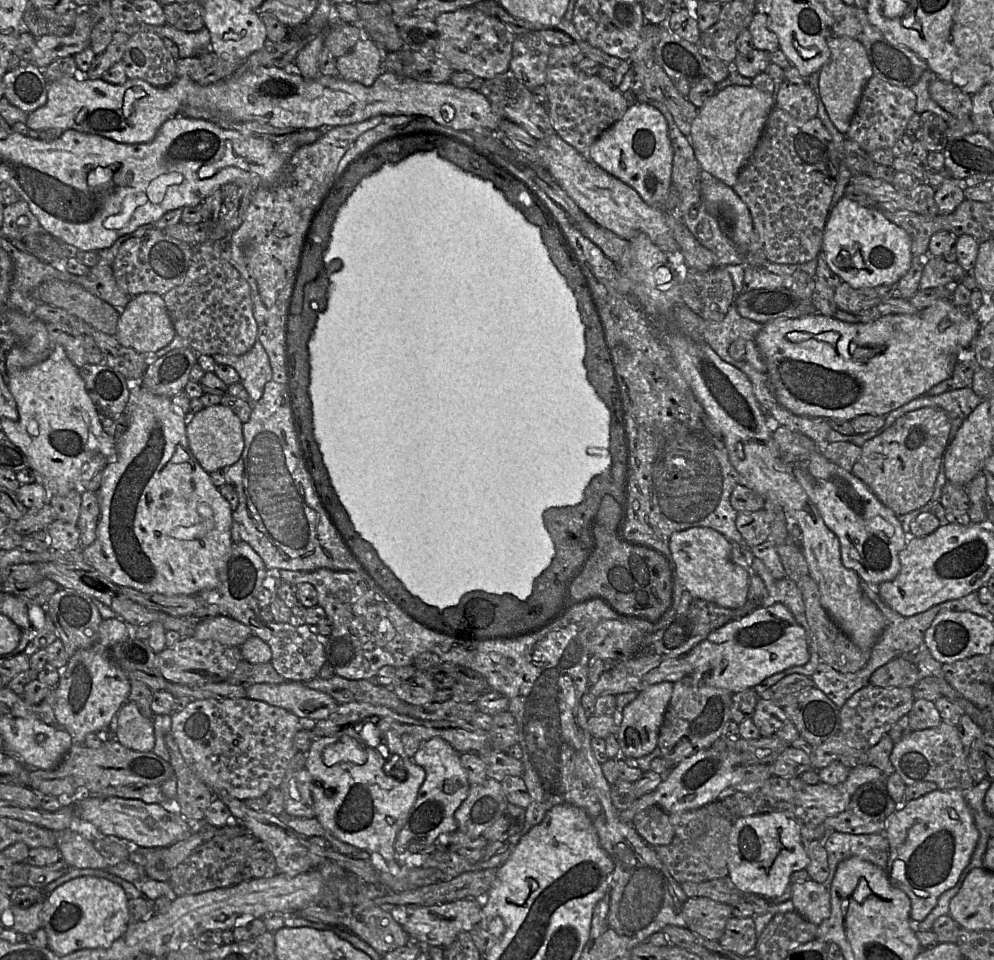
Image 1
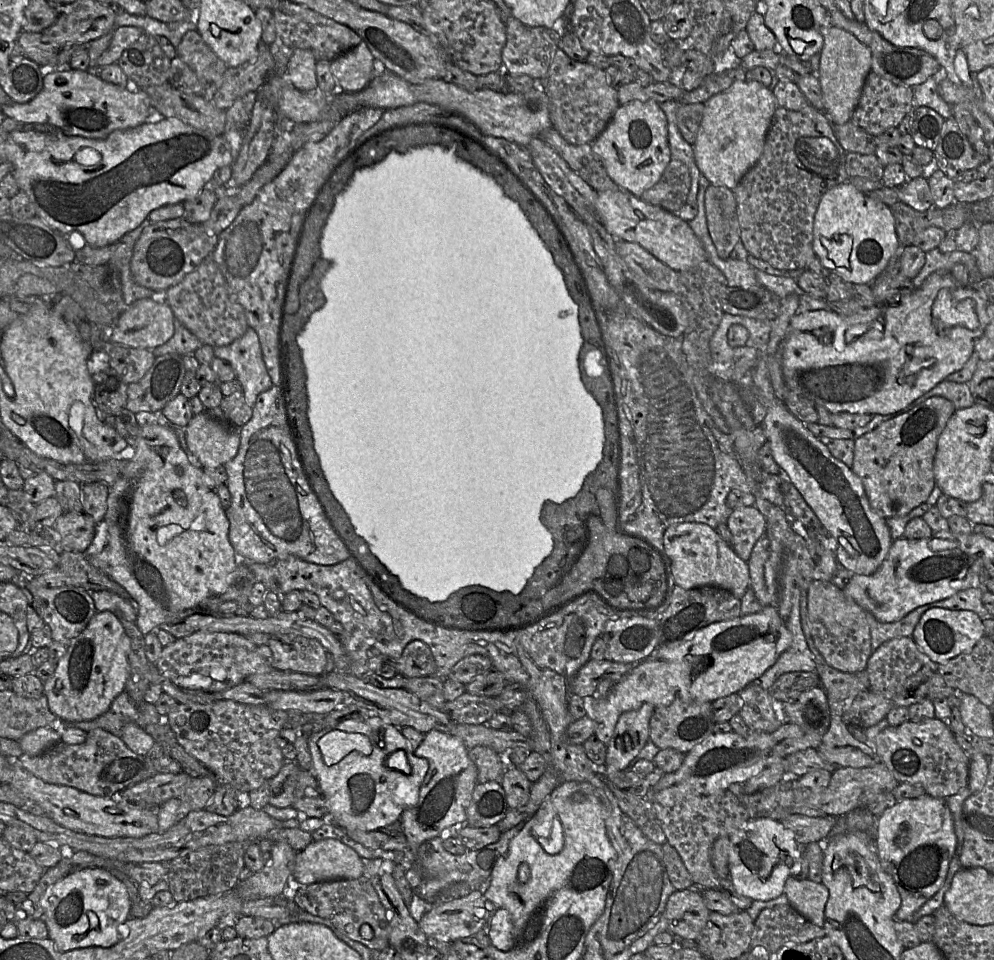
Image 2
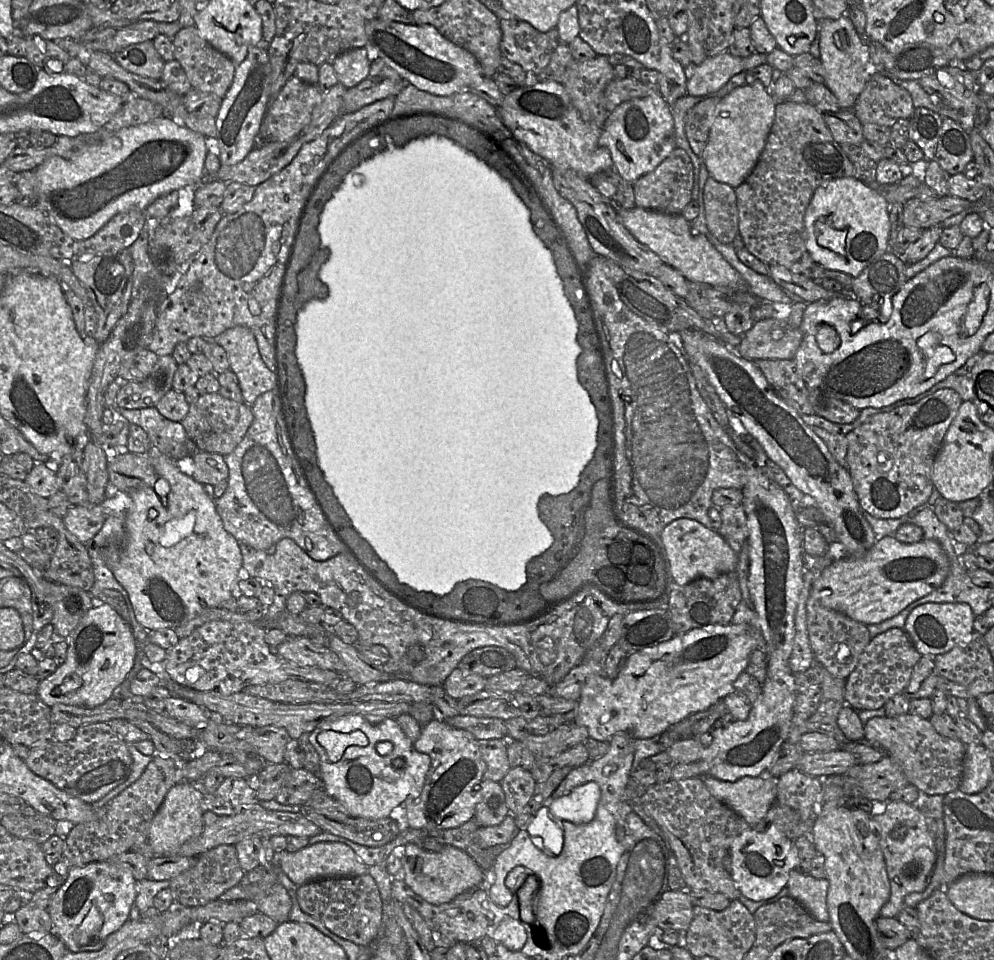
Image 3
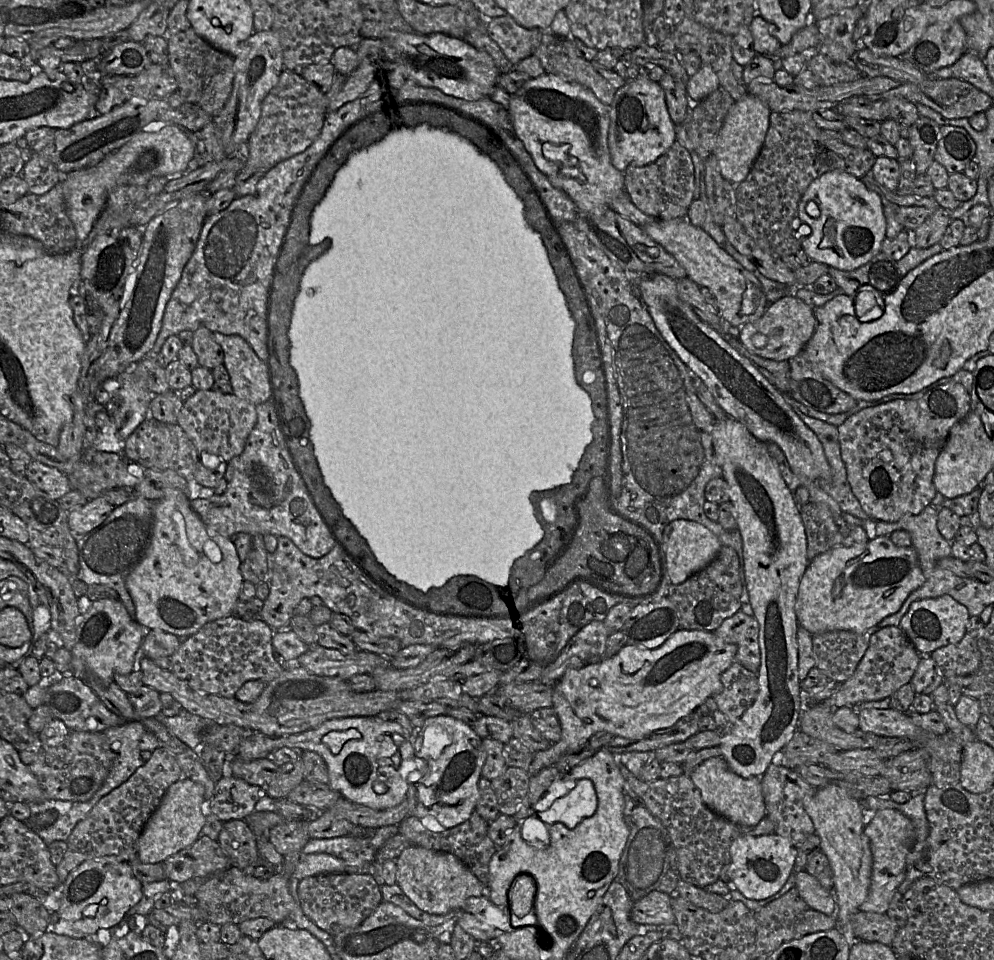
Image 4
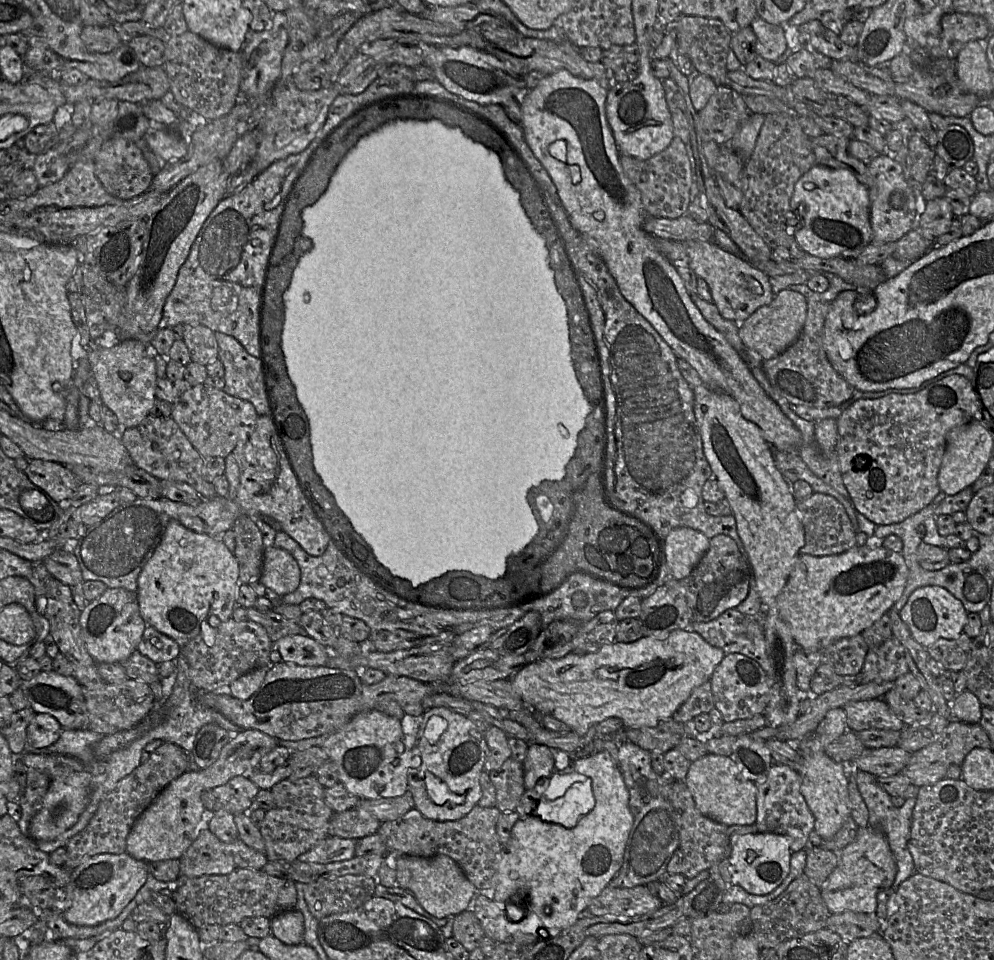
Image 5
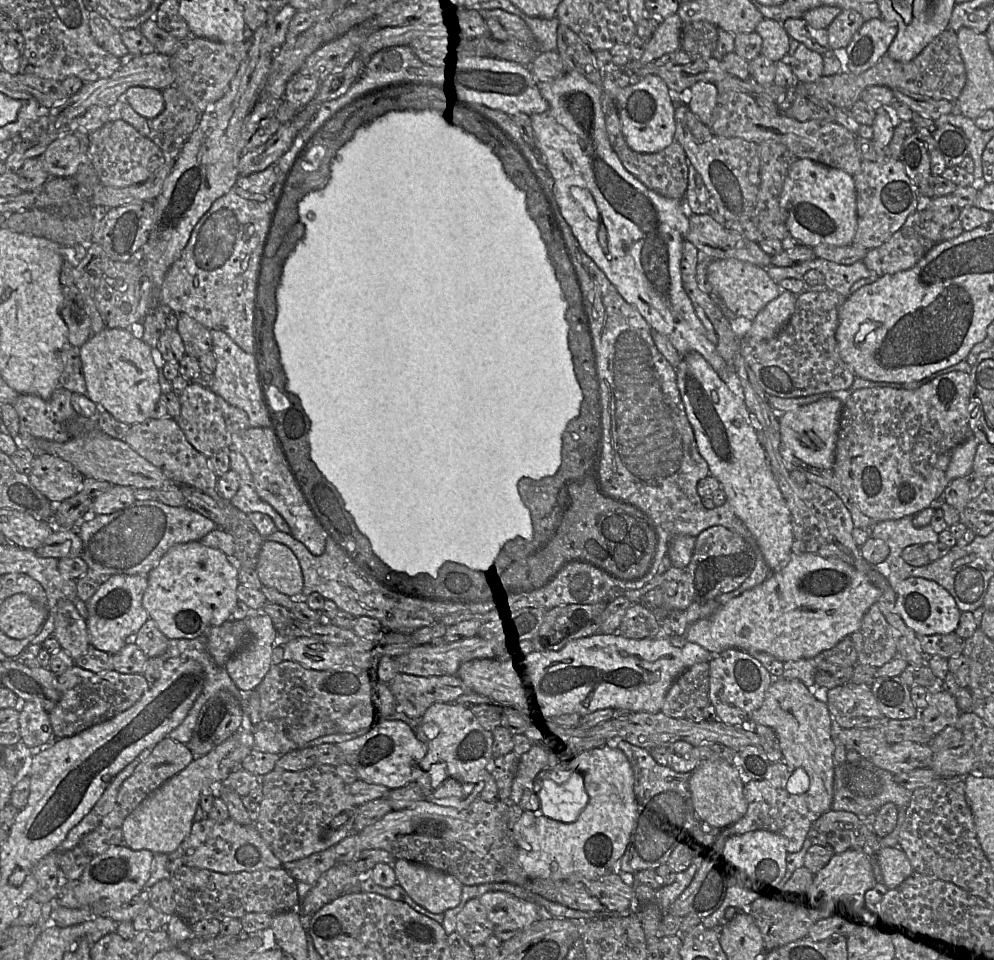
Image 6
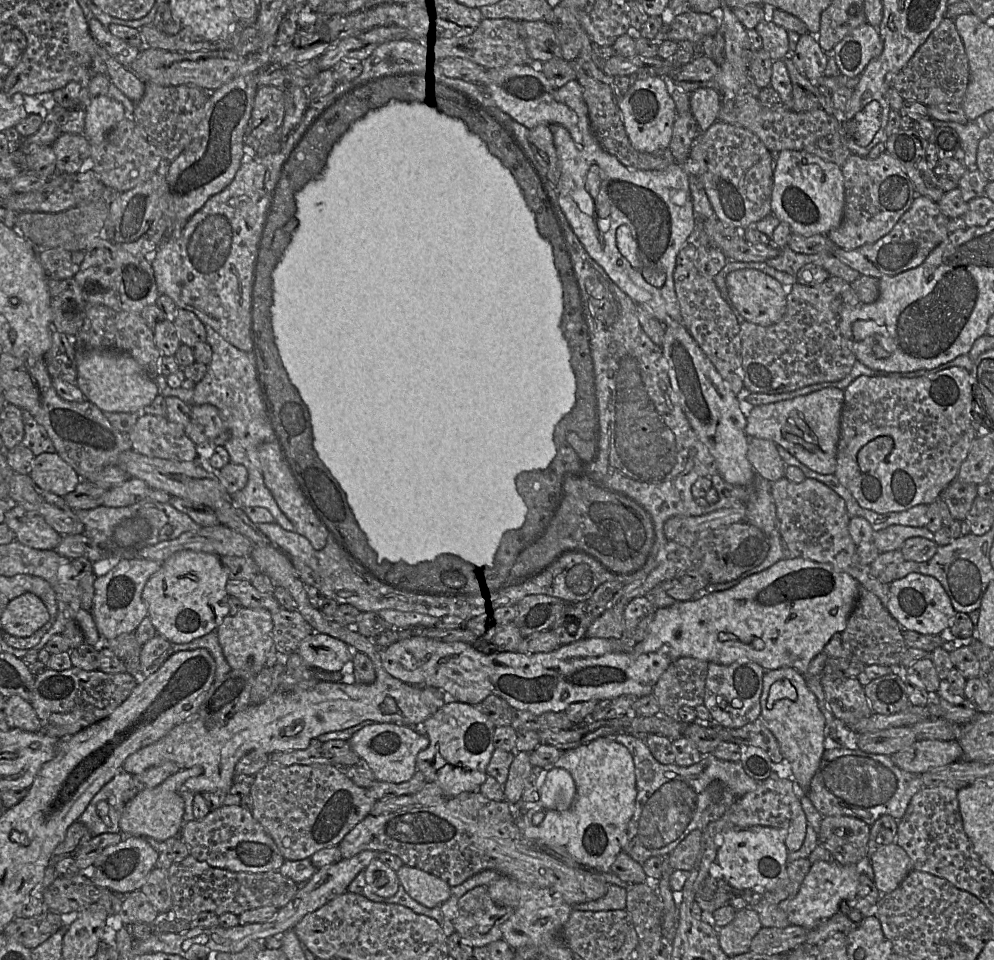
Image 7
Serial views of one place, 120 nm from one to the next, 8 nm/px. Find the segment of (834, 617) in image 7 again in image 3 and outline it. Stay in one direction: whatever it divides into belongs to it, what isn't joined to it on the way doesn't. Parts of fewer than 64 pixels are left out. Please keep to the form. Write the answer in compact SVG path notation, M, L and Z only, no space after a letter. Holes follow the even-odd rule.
M893 535L878 538L867 552L834 560L813 581L811 594L818 603L865 625L890 619L914 601L932 593L945 581L949 559L934 540L903 543Z

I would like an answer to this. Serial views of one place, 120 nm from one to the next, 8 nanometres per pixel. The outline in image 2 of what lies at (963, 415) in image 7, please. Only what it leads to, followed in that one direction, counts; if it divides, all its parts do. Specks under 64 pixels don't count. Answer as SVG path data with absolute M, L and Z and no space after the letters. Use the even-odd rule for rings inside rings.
M932 396L854 440L851 469L861 479L876 514L884 519L904 516L928 500L936 485L934 458L938 440L955 410L948 399Z

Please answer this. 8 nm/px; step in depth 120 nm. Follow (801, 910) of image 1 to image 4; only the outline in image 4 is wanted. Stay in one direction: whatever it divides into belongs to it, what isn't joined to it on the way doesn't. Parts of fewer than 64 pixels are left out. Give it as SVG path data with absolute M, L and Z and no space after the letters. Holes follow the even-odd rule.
M798 871L795 874L795 887L809 907L836 918L836 900L833 891L823 888L816 878L806 871Z

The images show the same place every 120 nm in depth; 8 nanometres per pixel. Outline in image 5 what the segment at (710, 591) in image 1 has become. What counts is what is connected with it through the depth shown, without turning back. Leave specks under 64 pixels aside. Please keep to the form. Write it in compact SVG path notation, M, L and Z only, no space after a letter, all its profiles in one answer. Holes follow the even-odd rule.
M687 527L673 529L665 540L666 563L670 576L678 581L688 577L707 552L709 544L710 539L697 530Z

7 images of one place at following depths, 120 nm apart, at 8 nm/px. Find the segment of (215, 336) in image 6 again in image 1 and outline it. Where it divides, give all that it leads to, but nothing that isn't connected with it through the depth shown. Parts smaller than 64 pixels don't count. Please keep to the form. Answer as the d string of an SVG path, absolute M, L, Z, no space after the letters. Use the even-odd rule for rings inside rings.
M258 340L243 355L215 354L212 357L217 364L229 365L237 371L239 382L245 387L252 403L261 398L265 384L272 380L269 358Z

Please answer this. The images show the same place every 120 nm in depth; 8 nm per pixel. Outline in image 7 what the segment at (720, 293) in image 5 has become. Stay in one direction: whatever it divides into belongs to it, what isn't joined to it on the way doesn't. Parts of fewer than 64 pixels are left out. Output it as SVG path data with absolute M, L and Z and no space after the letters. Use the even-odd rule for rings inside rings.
M755 269L736 270L727 275L726 284L729 298L745 321L770 326L779 322L784 316L787 288L767 274Z

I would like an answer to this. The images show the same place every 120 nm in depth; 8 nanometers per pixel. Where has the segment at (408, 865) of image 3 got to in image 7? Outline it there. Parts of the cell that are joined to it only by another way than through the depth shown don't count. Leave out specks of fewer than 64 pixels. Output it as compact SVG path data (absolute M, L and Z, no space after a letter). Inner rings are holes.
M404 864L396 874L407 894L426 907L440 907L450 897L451 886L423 870Z

